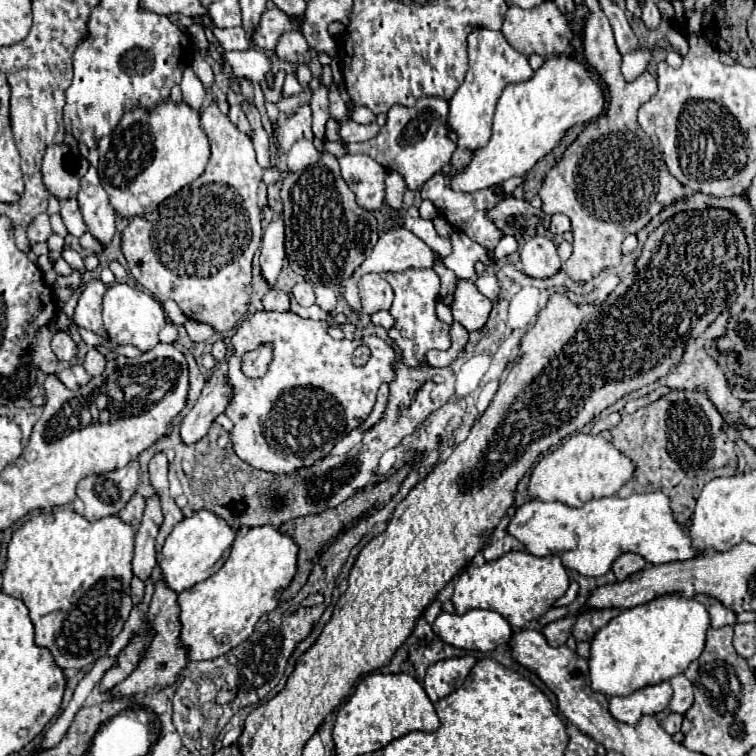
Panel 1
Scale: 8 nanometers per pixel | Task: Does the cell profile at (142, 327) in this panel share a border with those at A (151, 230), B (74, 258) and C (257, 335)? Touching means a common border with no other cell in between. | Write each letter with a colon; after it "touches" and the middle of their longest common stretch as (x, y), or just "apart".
A: touches (150, 294)
B: apart
C: apart

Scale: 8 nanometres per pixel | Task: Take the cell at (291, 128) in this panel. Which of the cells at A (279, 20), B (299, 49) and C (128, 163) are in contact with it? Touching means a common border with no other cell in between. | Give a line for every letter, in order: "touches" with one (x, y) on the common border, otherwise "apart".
A: apart
B: apart
C: apart

